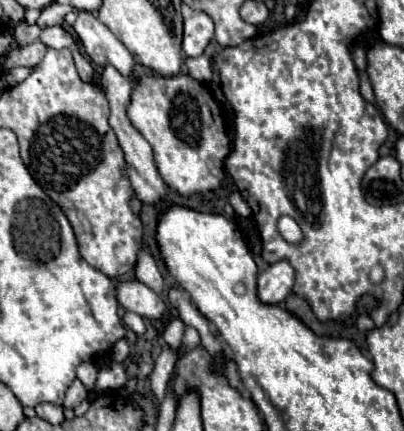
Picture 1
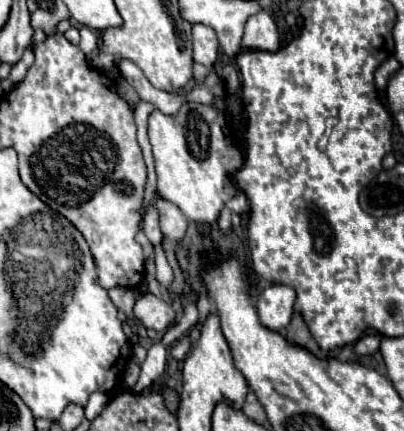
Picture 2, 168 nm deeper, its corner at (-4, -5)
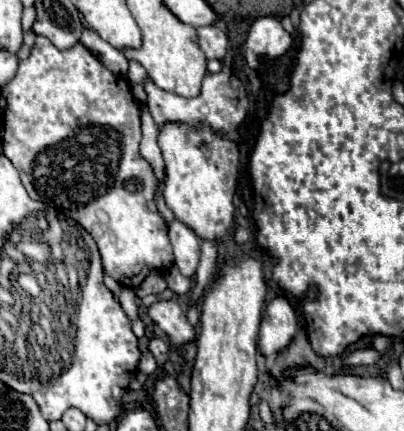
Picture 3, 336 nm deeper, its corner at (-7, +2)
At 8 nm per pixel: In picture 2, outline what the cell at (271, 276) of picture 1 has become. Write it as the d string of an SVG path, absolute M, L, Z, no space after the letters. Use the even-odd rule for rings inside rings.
M271 285L259 295L257 313L259 321L271 331L285 331L291 321L295 303L295 289L287 285Z

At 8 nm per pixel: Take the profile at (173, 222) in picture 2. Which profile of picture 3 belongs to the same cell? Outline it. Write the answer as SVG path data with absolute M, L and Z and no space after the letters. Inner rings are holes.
M172 220L168 228L168 238L174 250L174 264L178 270L192 278L200 260L200 240L192 228L180 220Z

